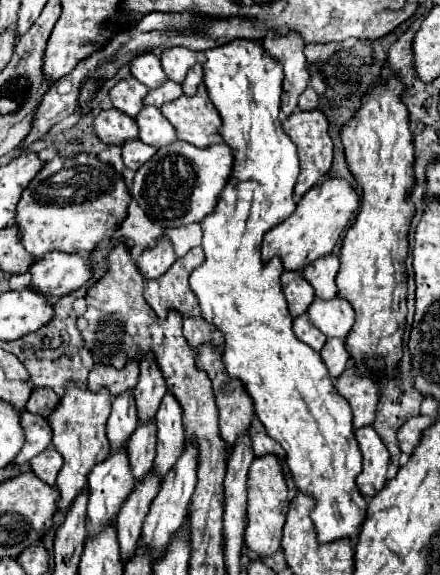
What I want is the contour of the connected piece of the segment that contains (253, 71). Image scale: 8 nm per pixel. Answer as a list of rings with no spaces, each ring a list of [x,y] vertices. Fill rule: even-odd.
[[[234,39],[232,43],[214,47],[204,55],[204,85],[208,87],[212,103],[220,111],[220,117],[224,121],[220,133],[224,141],[234,149],[236,161],[230,183],[224,187],[218,207],[200,223],[204,231],[202,249],[206,253],[206,261],[192,271],[190,287],[200,301],[202,317],[226,333],[224,365],[228,375],[242,379],[246,391],[254,399],[256,415],[264,423],[266,433],[286,451],[286,463],[290,467],[290,473],[294,475],[296,487],[316,497],[318,503],[312,511],[312,521],[318,533],[318,541],[326,543],[342,537],[354,537],[366,517],[366,501],[362,495],[374,497],[386,485],[390,453],[372,425],[360,427],[354,433],[350,403],[346,403],[346,399],[342,399],[342,395],[336,391],[334,377],[330,377],[322,355],[310,345],[302,343],[292,331],[288,301],[280,287],[280,275],[284,271],[282,261],[278,257],[264,261],[260,253],[264,233],[288,219],[296,209],[294,185],[300,173],[298,153],[296,145],[282,131],[278,119],[284,79],[282,65],[258,41],[252,39]]]

